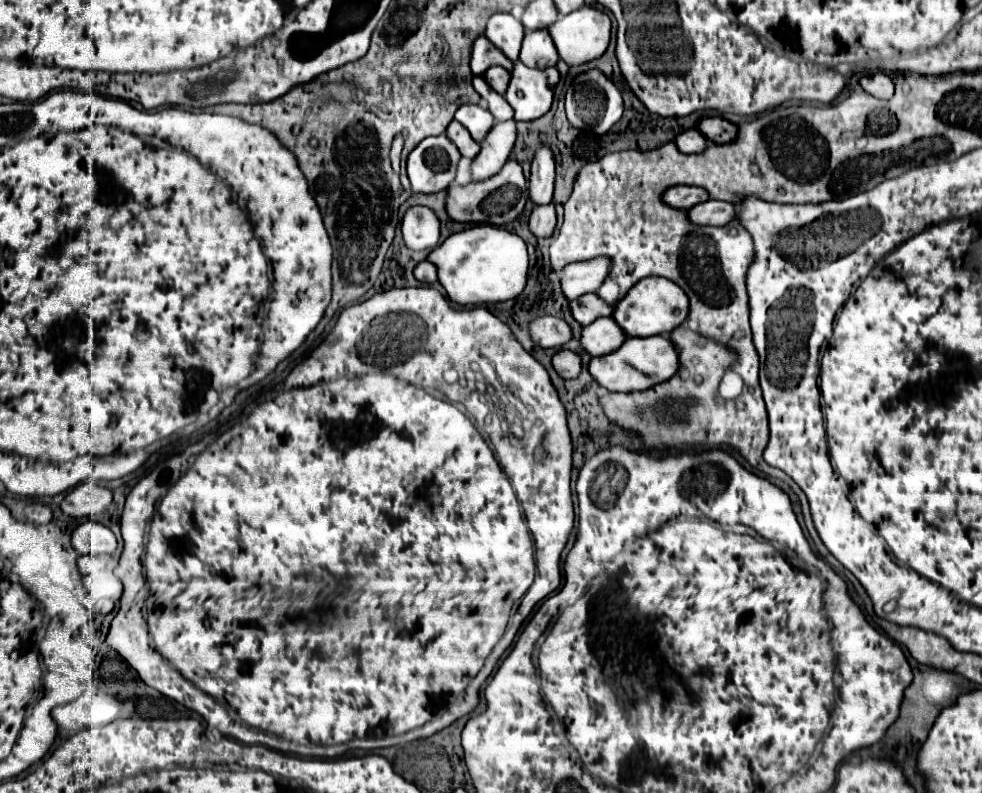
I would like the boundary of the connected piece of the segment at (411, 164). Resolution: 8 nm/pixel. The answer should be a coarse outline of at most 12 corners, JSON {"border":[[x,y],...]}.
{"border":[[446,135],[408,155],[414,193],[438,193],[456,177],[460,151]]}

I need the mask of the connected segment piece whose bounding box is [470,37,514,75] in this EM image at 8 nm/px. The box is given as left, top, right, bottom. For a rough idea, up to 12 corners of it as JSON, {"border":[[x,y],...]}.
{"border":[[478,37],[470,61],[474,75],[500,65],[510,71],[514,63],[500,49]]}

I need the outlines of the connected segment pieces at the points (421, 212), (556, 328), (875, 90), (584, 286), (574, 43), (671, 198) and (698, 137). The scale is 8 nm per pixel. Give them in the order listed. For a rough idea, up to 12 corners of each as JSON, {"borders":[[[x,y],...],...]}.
{"borders":[[[410,207],[402,237],[414,251],[434,249],[440,237],[436,213]],[[540,317],[530,323],[532,341],[560,349],[572,337],[564,319]],[[886,73],[864,75],[860,85],[876,99],[892,99],[894,83]],[[610,257],[564,267],[562,291],[572,301],[608,277]],[[594,7],[548,27],[570,67],[598,59],[610,17]],[[676,185],[664,201],[676,209],[690,209],[708,199],[706,189]],[[698,129],[676,137],[682,153],[702,153],[708,139]]]}

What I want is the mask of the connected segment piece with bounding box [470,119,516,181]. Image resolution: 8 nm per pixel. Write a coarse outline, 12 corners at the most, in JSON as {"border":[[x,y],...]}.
{"border":[[514,119],[496,123],[470,165],[474,181],[496,175],[516,141]]}

